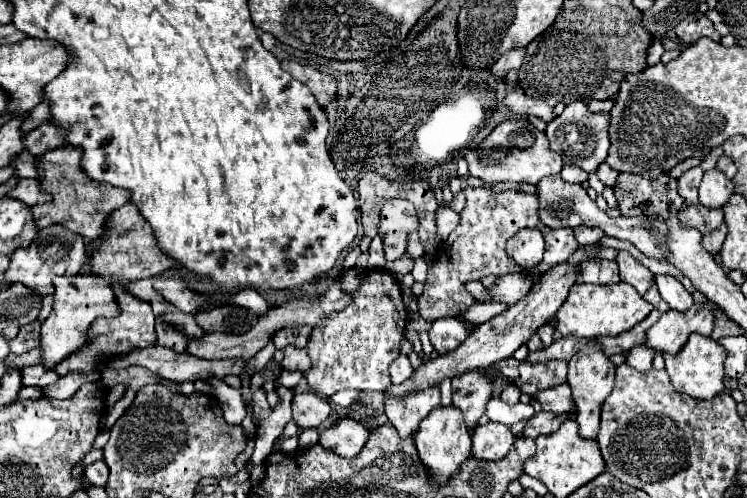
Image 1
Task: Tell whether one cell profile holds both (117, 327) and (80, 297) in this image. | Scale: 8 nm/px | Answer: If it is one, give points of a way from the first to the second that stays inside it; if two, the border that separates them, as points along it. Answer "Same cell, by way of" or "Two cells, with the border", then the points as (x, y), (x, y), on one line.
Two cells, with the border (68, 358), (73, 352), (87, 345), (88, 327), (91, 327), (97, 318), (116, 318), (116, 315), (120, 314), (119, 304), (116, 303), (116, 290)

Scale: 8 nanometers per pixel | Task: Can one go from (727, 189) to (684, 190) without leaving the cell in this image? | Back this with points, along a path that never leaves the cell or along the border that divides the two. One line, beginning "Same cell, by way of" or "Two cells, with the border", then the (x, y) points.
Two cells, with the border (699, 203), (698, 191), (701, 180), (703, 179), (704, 171)

